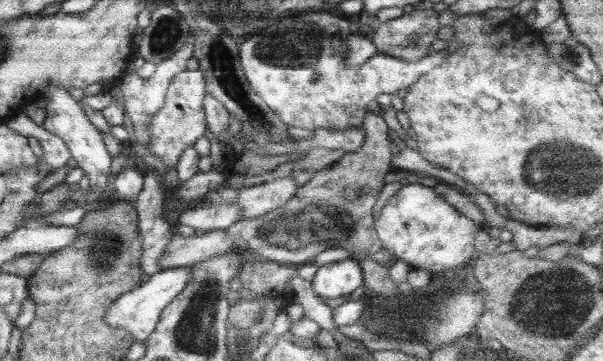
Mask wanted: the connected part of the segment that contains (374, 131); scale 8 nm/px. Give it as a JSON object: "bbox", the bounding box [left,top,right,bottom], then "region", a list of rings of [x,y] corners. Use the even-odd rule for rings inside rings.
{"bbox":[158,112,392,270],"region":[[[372,112],[365,114],[360,124],[364,131],[362,145],[330,162],[300,186],[294,197],[281,207],[265,215],[232,223],[226,230],[204,232],[200,237],[182,237],[174,233],[158,257],[160,270],[186,268],[212,257],[234,251],[234,241],[244,241],[246,253],[278,264],[298,265],[312,262],[320,252],[334,247],[348,254],[374,254],[380,251],[380,241],[373,229],[372,207],[383,189],[384,175],[390,172],[392,147],[383,116]]]}

